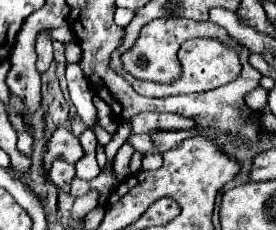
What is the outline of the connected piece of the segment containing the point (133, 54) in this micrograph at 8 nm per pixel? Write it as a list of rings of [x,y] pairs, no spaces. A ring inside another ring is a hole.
[[[184,17],[152,19],[150,23],[146,23],[142,27],[134,47],[121,55],[122,69],[128,71],[136,79],[148,79],[148,81],[158,81],[158,83],[170,85],[170,83],[180,79],[180,61],[178,61],[176,53],[178,53],[180,45],[184,41],[192,39],[192,37],[216,37],[216,39],[226,43],[226,39],[230,35],[228,35],[228,31],[224,27],[218,27],[216,23],[210,23],[210,21],[194,21],[194,19],[184,19]],[[140,57],[148,59],[148,65],[144,69],[140,67]]]

